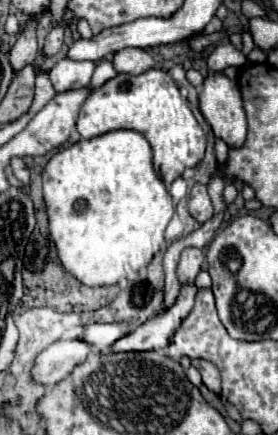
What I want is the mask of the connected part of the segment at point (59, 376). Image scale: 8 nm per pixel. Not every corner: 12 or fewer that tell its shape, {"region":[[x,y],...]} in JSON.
{"region":[[56,340],[36,356],[32,380],[54,386],[84,362],[92,346]]}

